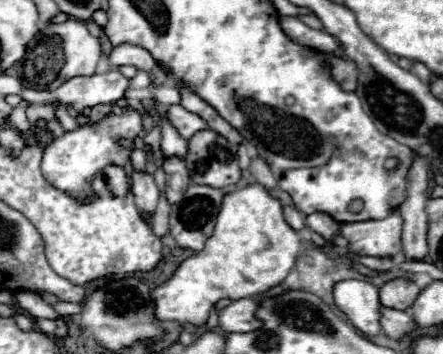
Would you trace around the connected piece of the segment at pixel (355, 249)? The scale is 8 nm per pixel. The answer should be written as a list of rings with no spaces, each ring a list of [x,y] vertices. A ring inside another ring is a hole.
[[[394,209],[386,219],[340,223],[340,235],[348,239],[348,251],[358,255],[394,257],[402,251],[402,217]]]

